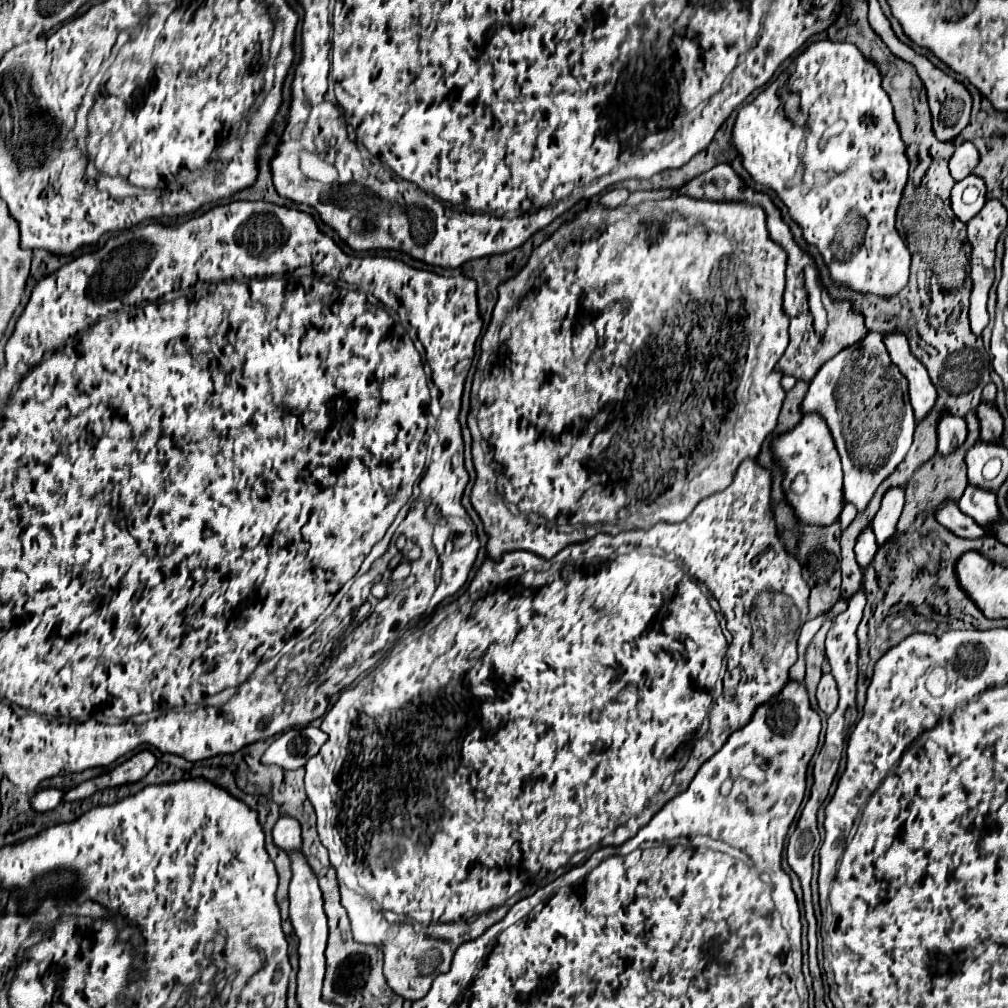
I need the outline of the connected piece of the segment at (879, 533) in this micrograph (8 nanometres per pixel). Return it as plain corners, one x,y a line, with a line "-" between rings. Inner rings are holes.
901,487
889,489
885,493
883,503
881,503
881,509
879,509
879,513
875,515
875,519
871,523
879,547
883,547
885,543
889,543
895,537
897,521
901,517
903,505
905,505
905,491

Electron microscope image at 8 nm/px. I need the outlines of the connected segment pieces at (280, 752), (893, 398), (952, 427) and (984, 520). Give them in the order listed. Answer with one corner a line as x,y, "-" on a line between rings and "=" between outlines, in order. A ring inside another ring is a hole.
319,727
289,729
269,745
265,755
261,757
261,763
273,763
283,769
299,769
321,749
325,741
327,735
=
867,333
865,339
861,339
859,343
851,345
851,347
845,347
837,357
833,357
831,361
827,361
821,371
815,375
815,379
809,383
809,391
801,403
801,413
803,415
809,415
809,413
819,413
825,421
827,421
827,427
831,429
833,433
833,439
835,439
835,445
837,445
837,451
841,455
841,461
843,461
843,473
845,473
845,501
847,503
853,503
857,507
857,511
865,511
871,503
871,499
875,497
875,491
877,487
897,469
897,465
905,459
911,443
913,443
913,431
915,431
915,421
913,421
913,409
911,409
911,403
909,403
909,395
907,395
907,379
899,373
899,369
891,363
889,359
889,353
885,349
885,343
883,343
883,337
879,333
=
943,415
937,431
939,431
939,455
951,455
967,439
967,423
961,417
=
967,485
959,501
959,509
963,509
965,515
975,519
983,529
1001,523
1001,509
997,505
997,495
991,491
983,491
979,487

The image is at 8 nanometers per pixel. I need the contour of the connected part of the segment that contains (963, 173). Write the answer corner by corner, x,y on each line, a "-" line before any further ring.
965,141
955,149
955,153
949,159
949,171
955,181
965,179
967,175
973,173
973,169
979,163
979,151
971,141

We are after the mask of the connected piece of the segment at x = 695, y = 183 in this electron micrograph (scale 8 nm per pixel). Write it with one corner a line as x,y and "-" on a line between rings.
715,165
711,171
691,179
687,185
679,189
681,195
695,197
695,199
707,199
707,201
745,201
745,187
737,173
731,169
731,165

